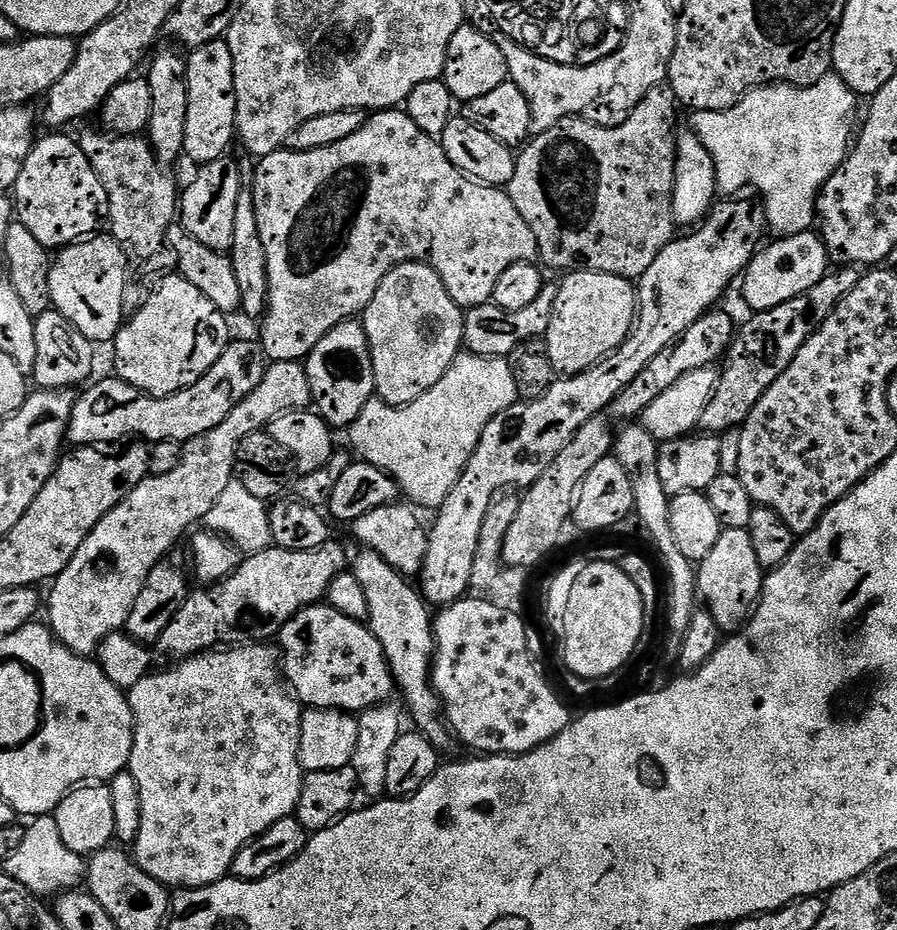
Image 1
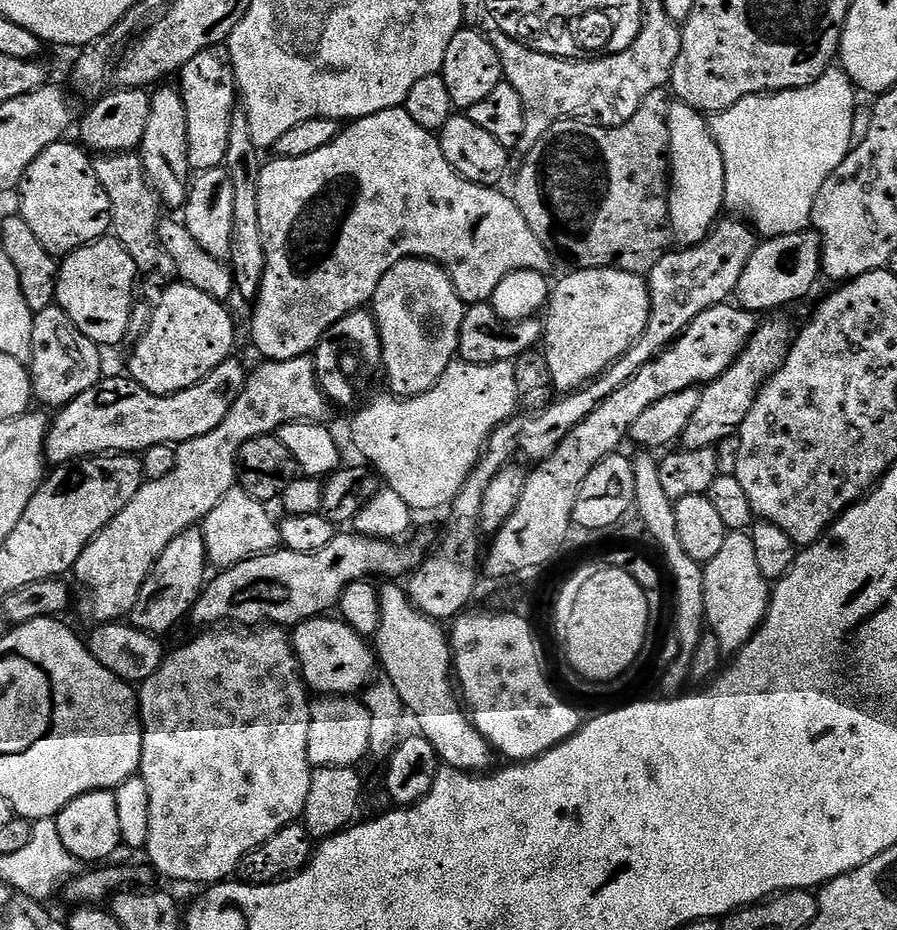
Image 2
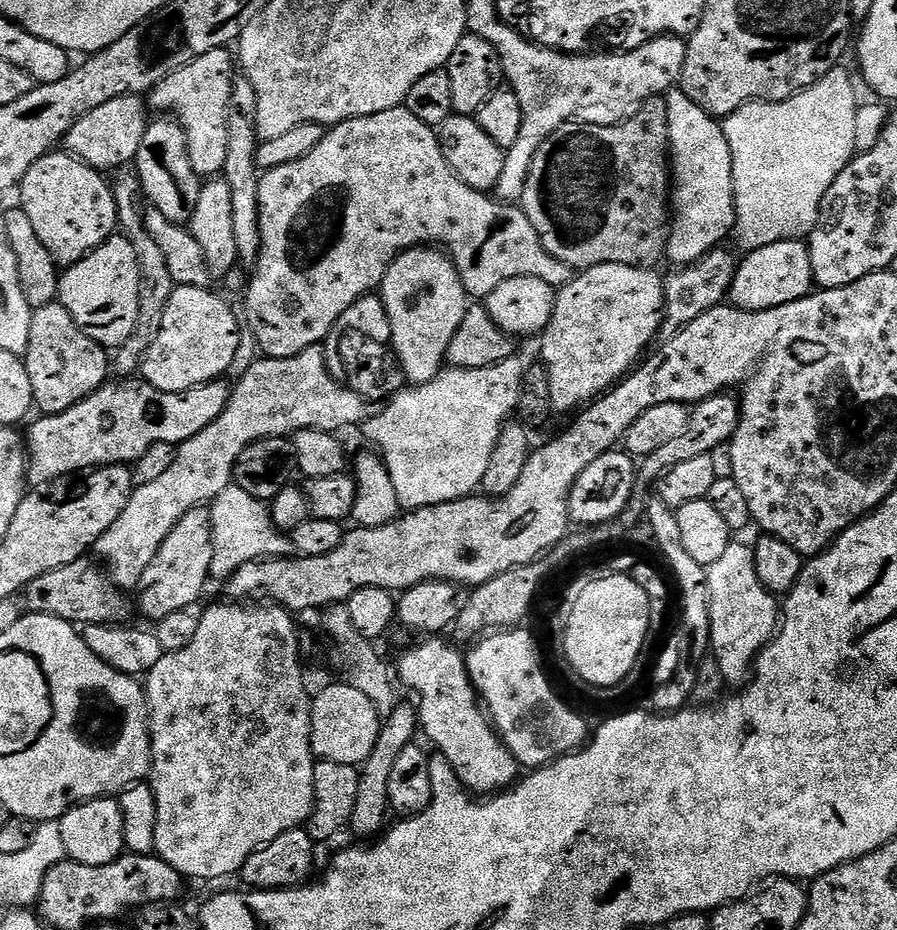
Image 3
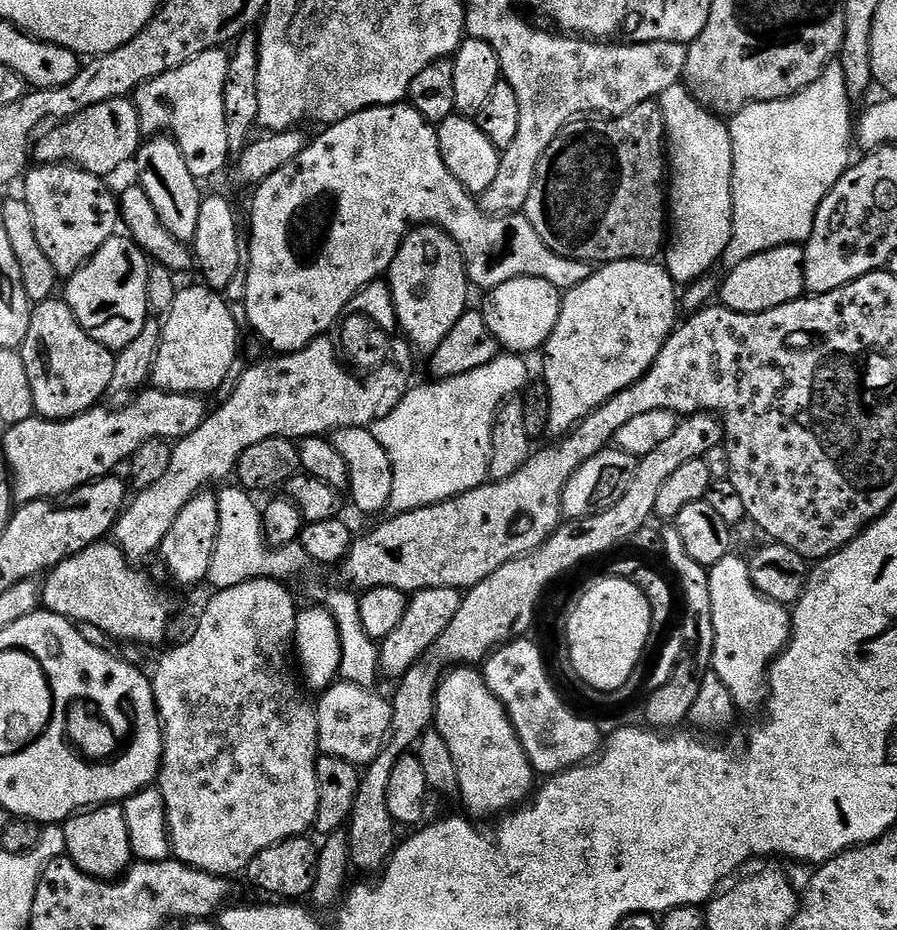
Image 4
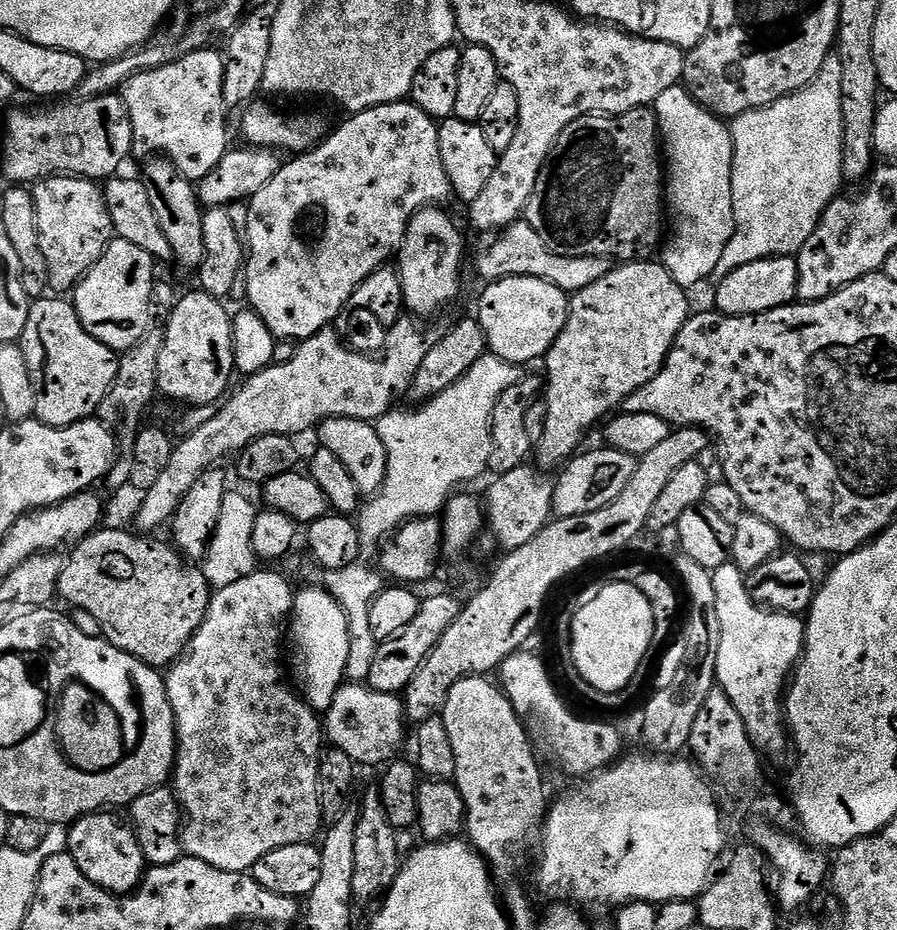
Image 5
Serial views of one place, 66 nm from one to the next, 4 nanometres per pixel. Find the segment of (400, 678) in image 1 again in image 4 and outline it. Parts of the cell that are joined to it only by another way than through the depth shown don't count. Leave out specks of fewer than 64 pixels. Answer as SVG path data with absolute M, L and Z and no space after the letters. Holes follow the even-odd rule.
M457 666L444 673L436 691L434 731L450 750L458 796L464 799L469 817L499 818L521 807L533 795L532 763L522 750L504 707L486 686L483 671Z

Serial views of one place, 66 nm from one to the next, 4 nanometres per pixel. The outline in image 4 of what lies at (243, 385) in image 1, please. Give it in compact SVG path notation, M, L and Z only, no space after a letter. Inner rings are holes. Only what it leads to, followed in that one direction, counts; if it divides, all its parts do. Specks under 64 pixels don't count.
M141 390L127 401L121 412L111 412L105 406L97 406L69 420L46 420L33 418L26 422L5 427L3 463L8 465L8 474L12 481L12 498L17 505L29 504L35 500L50 500L64 496L67 492L100 480L103 476L113 475L116 467L131 460L138 448L151 440L175 442L194 434L198 426L208 417L209 405L204 405L199 395L183 396L177 392L159 390Z

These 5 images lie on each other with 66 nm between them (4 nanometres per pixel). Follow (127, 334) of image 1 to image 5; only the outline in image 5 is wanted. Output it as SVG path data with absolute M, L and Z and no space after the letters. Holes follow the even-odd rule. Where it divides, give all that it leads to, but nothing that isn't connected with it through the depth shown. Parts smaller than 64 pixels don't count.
M195 290L189 296L181 295L176 307L171 309L168 328L163 329L164 345L158 354L158 392L161 397L181 400L184 406L195 406L214 402L227 390L227 384L234 375L235 356L232 349L232 321L221 301L216 300L203 290Z

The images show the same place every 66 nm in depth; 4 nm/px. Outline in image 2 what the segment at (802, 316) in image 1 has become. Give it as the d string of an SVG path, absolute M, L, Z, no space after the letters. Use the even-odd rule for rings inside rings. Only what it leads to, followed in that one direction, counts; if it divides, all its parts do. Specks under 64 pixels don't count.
M776 314L765 320L768 320L765 324L764 321L757 323L756 333L749 338L748 345L741 350L736 361L717 380L703 385L698 407L679 438L679 443L686 450L716 448L723 440L731 436L733 439L739 433L742 422L746 422L746 414L750 414L750 406L754 406L764 381L786 362L788 351L792 348L794 327L784 314Z

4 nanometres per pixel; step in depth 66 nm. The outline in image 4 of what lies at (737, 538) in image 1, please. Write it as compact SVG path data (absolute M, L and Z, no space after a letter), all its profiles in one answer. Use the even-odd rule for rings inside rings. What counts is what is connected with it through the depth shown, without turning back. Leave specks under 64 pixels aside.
M729 554L709 571L710 610L714 614L714 654L711 671L722 678L741 713L752 712L766 700L766 673L792 639L792 618L785 605L767 600L750 582L748 560Z

